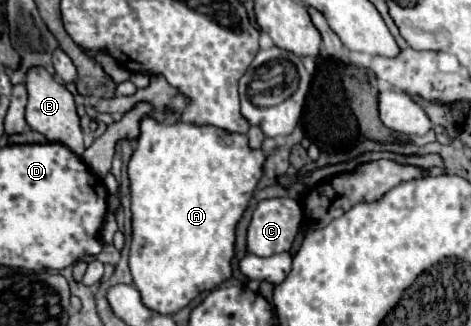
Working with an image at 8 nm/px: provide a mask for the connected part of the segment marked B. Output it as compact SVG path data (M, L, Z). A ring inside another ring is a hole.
M32 67L26 73L26 89L28 89L28 105L26 105L26 121L30 129L42 133L48 141L66 143L76 155L84 153L80 119L76 115L76 105L72 93L60 85L44 67Z

